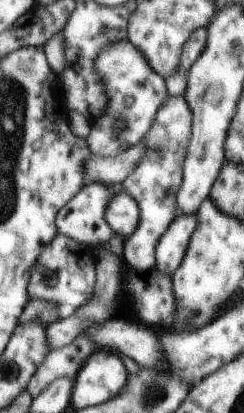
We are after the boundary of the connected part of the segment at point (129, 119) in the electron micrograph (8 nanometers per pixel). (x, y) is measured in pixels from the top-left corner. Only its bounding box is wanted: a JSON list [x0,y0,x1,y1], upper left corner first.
[86,40,169,157]

